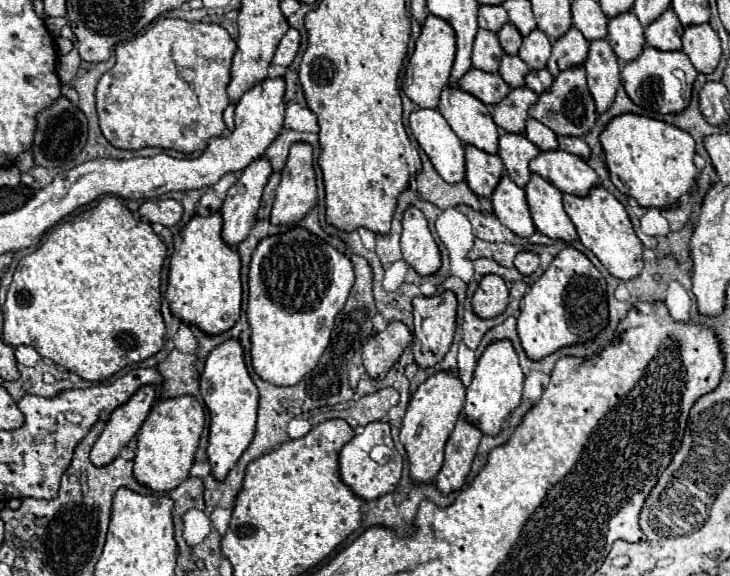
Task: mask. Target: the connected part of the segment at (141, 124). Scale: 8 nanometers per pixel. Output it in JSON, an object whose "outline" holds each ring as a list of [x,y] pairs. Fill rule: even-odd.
{"outline":[[[160,17],[143,34],[122,43],[115,48],[115,66],[107,70],[97,84],[99,126],[103,136],[115,148],[139,150],[145,146],[157,146],[191,154],[205,150],[209,138],[225,132],[223,110],[229,106],[229,68],[237,50],[235,40],[225,28],[217,24]]]}

